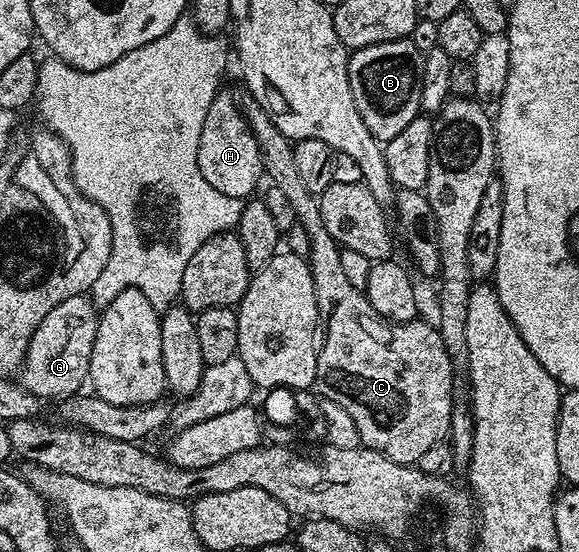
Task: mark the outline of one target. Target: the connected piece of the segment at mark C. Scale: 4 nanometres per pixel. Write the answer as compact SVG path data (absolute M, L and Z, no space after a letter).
M246 104L243 112L261 152L262 170L267 174L268 180L277 185L283 195L287 195L291 207L295 207L299 229L309 236L307 260L315 283L317 307L321 311L329 309L329 318L326 321L324 318L323 321L323 340L317 350L315 389L322 393L320 396L324 400L339 403L339 407L343 407L343 411L351 415L364 448L379 451L384 457L400 465L416 466L423 451L442 444L448 438L445 436L448 435L449 424L453 421L453 364L441 338L441 330L436 324L428 325L422 319L390 323L377 314L375 307L371 307L362 290L351 287L347 275L343 275L341 249L337 241L331 239L327 227L323 227L320 200L314 193L307 191L307 186L303 184L299 170L295 167L294 142L279 132L260 105Z

